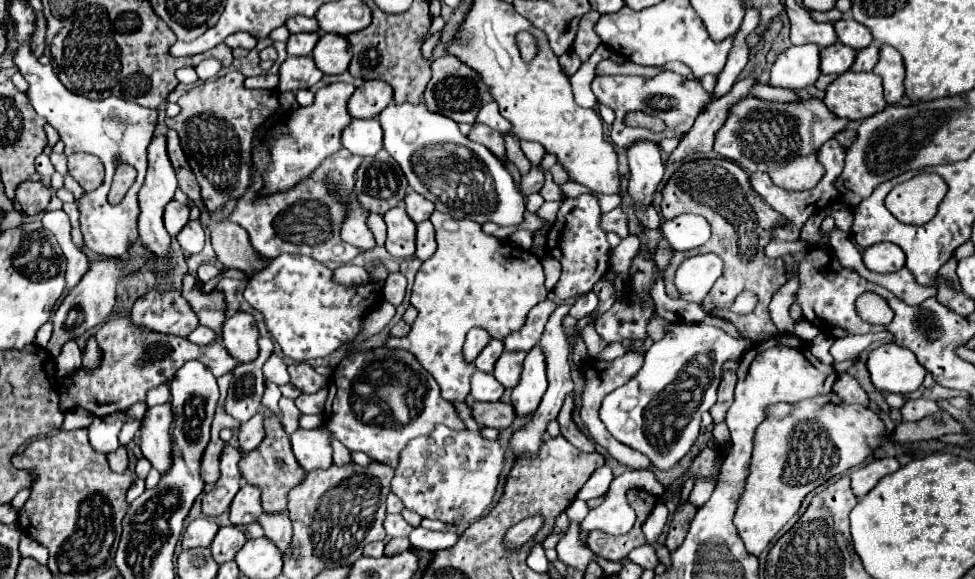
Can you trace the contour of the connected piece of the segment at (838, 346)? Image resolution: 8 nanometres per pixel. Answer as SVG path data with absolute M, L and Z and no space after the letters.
M888 332L865 334L865 336L843 336L843 338L835 338L835 342L833 342L833 346L831 346L831 356L835 358L835 362L851 360L851 358L855 358L859 352L867 350L873 342L879 342L879 340L895 342L893 335Z

